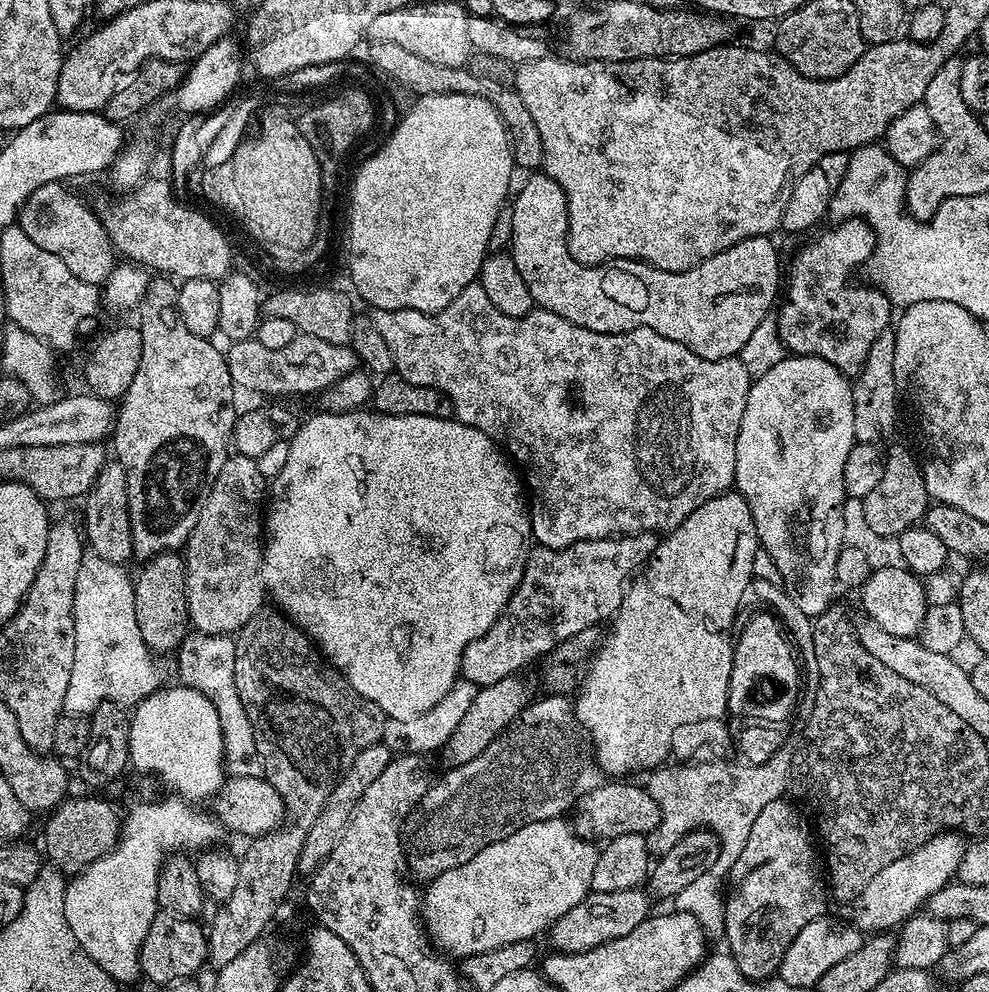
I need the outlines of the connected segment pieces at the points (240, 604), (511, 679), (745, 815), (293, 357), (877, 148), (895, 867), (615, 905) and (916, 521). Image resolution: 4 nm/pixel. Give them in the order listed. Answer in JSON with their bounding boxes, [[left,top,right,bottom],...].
[[182,454,266,636],[442,674,534,768],[646,760,790,938],[227,334,358,398],[828,143,908,234],[856,830,965,934],[550,887,650,952],[862,444,930,538]]

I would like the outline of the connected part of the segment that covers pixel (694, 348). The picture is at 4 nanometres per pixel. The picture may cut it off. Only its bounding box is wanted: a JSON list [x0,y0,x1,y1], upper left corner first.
[510,174,782,360]

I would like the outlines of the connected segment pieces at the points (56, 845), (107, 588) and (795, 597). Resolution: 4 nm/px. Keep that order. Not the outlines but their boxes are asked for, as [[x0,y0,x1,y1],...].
[[43,794,122,878],[65,554,162,714],[735,354,858,617]]

